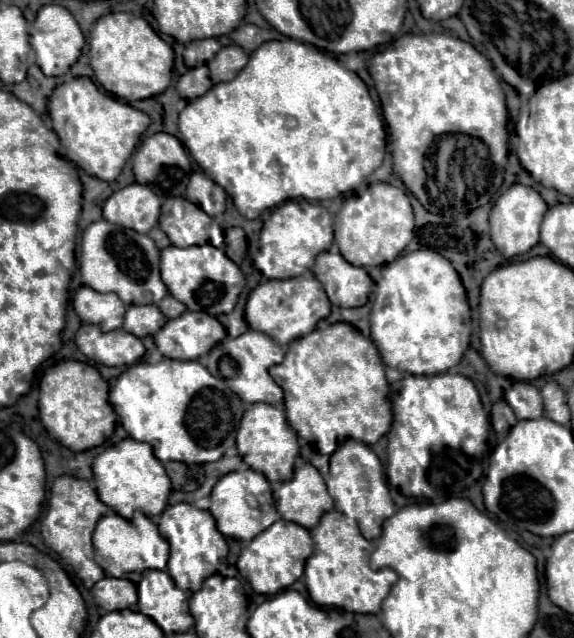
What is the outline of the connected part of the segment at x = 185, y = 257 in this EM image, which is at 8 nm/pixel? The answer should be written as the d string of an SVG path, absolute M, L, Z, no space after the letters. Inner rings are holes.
M202 245L202 247L166 247L160 255L162 261L162 281L168 287L168 291L182 301L188 311L206 311L210 315L230 313L234 309L234 301L238 301L238 295L244 289L244 275L238 269L234 261L226 257L224 251Z

